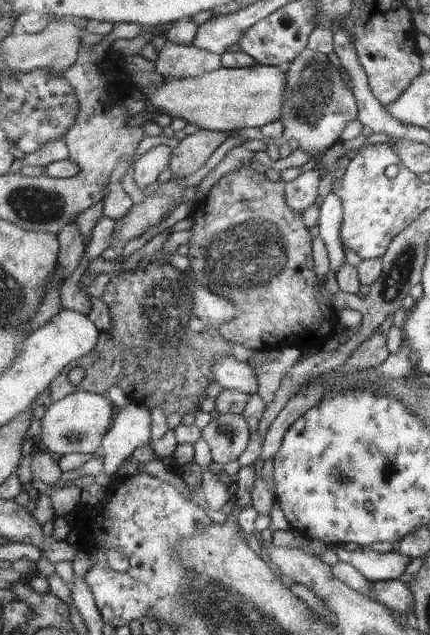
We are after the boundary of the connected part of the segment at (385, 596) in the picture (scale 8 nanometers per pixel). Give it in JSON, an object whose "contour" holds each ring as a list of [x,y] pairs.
{"contour":[[[399,579],[368,581],[368,587],[373,594],[374,599],[388,606],[391,610],[404,612],[414,609],[413,596],[408,590],[407,583]]]}

